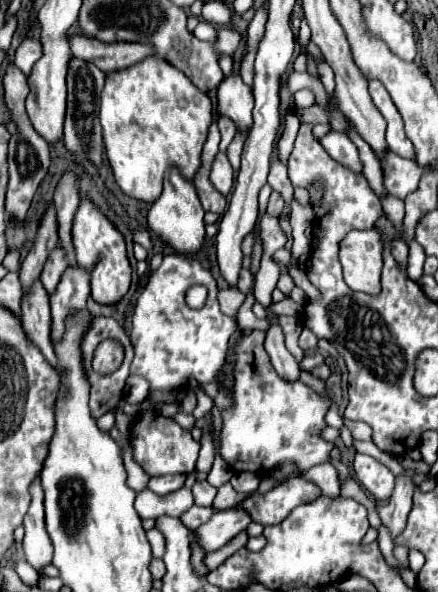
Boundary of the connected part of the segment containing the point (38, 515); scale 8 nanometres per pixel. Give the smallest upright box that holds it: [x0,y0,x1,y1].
[23,476,53,572]

